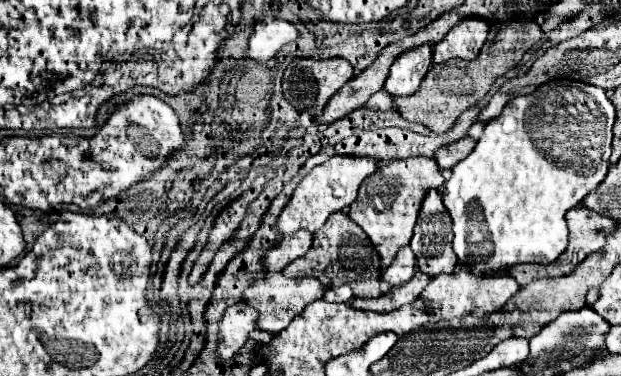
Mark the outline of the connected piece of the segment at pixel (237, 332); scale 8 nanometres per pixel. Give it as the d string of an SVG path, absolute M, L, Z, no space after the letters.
M237 302L229 306L219 324L219 340L217 340L217 354L221 360L235 358L239 348L245 344L247 334L255 330L255 310L245 302Z

